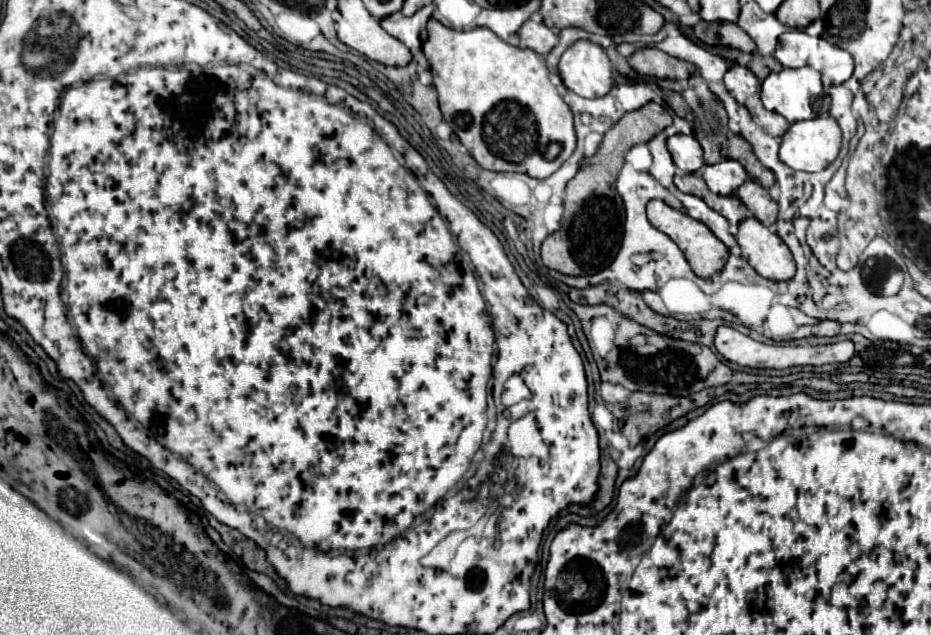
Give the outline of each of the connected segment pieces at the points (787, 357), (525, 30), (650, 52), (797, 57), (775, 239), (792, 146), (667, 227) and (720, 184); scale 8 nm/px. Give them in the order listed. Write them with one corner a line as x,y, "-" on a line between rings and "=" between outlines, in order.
721,325
715,335
715,349
727,359
743,367
755,367
755,369
785,369
795,365
825,365
825,363
847,363
855,355
853,341
837,341
829,345
765,345
755,339
751,339
745,333
739,333
737,329
729,325
=
527,19
519,29
519,37
521,37
519,47
533,49
539,55
547,55
557,45
557,39
559,39
553,29
545,27
545,23
537,19
=
653,47
635,51
629,57
629,65
641,75
651,75
651,77
659,77
659,79
687,81
695,73
695,67
689,61
681,61
681,59
671,57
=
791,29
781,35
775,57
783,67
813,67
823,75
823,87
841,85
853,75
853,57
821,37
=
755,217
739,223
737,243
747,263
765,279
789,281
795,275
795,261
789,247
777,233
771,233
=
831,115
809,119
809,121
797,121
793,123
787,133
781,137
781,149
779,157
785,165
789,165
795,171
821,171
827,165
831,165
841,149
841,129
837,121
=
653,199
653,201
647,203
647,219
649,219
649,223
653,227
657,227
665,235
669,235
679,245
679,249
685,253
685,257
687,257
687,261
689,261
689,265
691,265
691,269
693,269
695,275
707,279
713,273
721,271
723,265
727,263
727,257
729,257
727,247
711,233
711,229
707,225
691,219
687,213
677,211
673,207
669,207
667,203
659,201
659,199
=
725,159
715,165
705,165
703,179
713,193
733,195
741,187
741,183
745,183
747,173
735,159

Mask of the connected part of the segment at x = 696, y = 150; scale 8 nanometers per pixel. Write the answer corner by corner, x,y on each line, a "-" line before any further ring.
673,135
667,139
667,149
673,157
673,163
685,171
693,173
705,165
703,149
693,135

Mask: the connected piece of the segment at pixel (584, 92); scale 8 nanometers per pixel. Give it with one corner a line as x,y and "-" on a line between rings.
587,39
575,41
559,61
559,73
567,89
581,97
603,97
613,87
613,67
605,49

